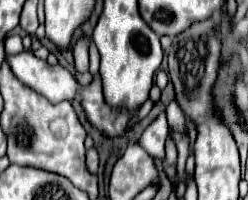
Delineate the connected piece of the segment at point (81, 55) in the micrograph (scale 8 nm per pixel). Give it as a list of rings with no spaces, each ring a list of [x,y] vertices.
[[[82,38],[74,44],[72,52],[74,52],[74,60],[76,60],[76,72],[88,72],[88,44],[90,38]]]

